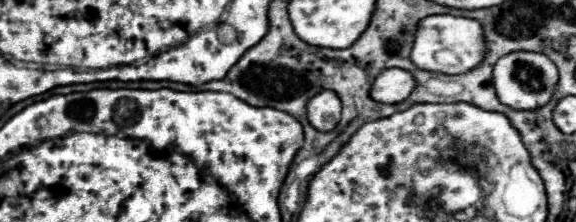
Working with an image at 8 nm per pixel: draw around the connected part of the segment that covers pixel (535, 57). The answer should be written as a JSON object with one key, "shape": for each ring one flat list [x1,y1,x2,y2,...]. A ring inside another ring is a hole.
{"shape":[[511,52,497,60,493,68,493,86,499,100,513,110,537,110,549,104,559,82,557,66,539,52]]}

